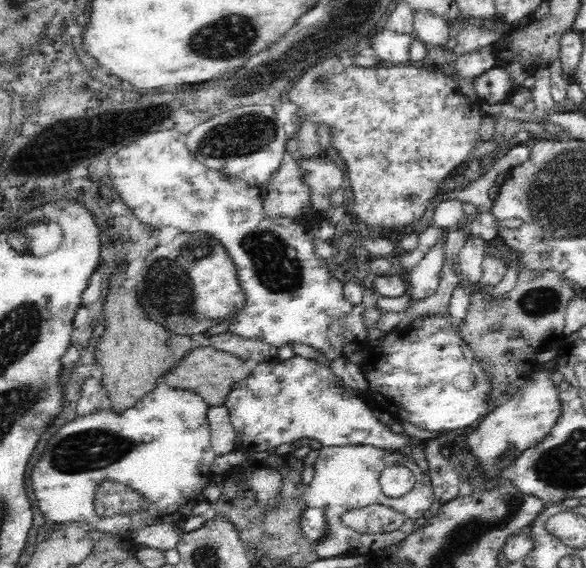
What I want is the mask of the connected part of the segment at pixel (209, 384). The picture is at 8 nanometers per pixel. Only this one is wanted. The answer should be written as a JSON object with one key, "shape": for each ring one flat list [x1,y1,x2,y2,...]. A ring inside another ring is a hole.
{"shape":[[212,346,200,347,190,352,186,359,164,378,164,382,172,388,189,389,198,393,209,406,223,406,235,386,250,377,256,366,255,361,243,360]]}

